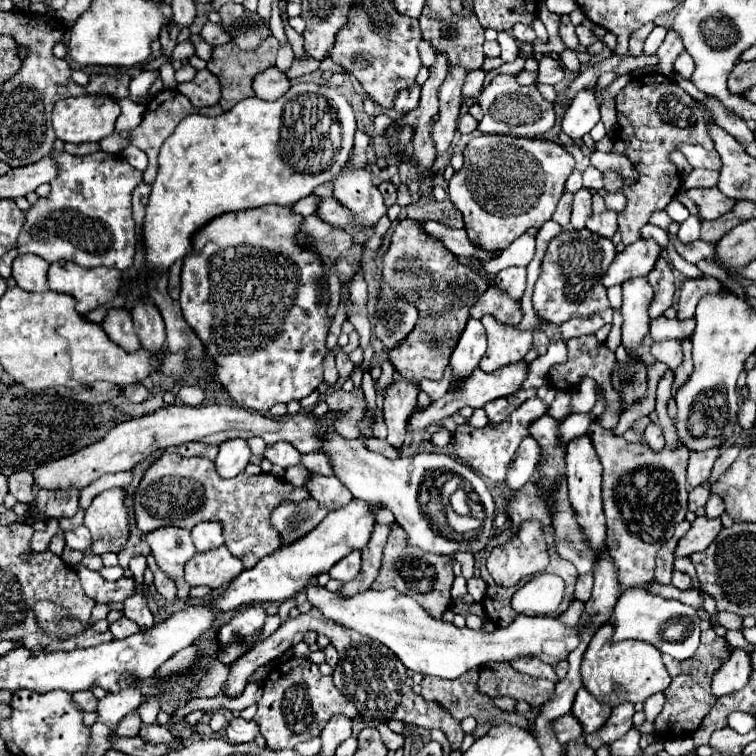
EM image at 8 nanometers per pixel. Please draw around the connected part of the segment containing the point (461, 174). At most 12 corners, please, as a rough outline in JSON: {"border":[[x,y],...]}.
{"border":[[473,137],[449,185],[471,243],[505,249],[551,219],[573,157]]}

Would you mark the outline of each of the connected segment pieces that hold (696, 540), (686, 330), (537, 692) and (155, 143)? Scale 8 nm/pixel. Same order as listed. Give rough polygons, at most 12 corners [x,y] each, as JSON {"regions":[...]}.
{"regions":[[[697,517],[679,539],[675,557],[705,551],[723,529],[721,519]],[[657,317],[651,321],[653,341],[685,339],[695,319]],[[509,663],[481,667],[479,691],[540,707],[555,683]],[[177,89],[147,103],[131,145],[145,151],[145,183],[157,175],[157,155],[179,121],[191,113],[221,115],[219,104],[193,107]]]}

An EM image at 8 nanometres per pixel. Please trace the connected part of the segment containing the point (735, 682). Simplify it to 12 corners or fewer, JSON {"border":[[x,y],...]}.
{"border":[[737,647],[713,677],[713,695],[745,687],[751,653]]}

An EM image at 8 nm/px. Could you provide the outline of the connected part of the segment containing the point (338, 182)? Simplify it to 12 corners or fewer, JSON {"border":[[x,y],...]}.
{"border":[[365,169],[337,175],[333,197],[361,227],[387,213]]}

